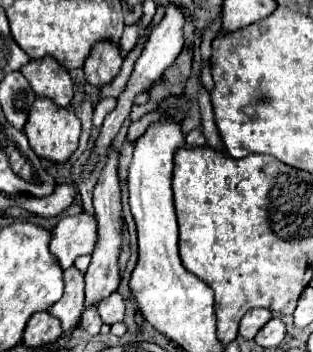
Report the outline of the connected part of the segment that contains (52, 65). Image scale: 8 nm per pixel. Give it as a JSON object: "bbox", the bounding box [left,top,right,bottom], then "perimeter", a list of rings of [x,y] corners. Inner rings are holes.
{"bbox":[20,56,74,106],"perimeter":[[[52,56],[30,60],[26,66],[20,68],[20,72],[38,96],[50,98],[58,106],[70,106],[74,94],[72,80],[68,70],[62,64],[58,64],[58,60],[54,60]]]}

